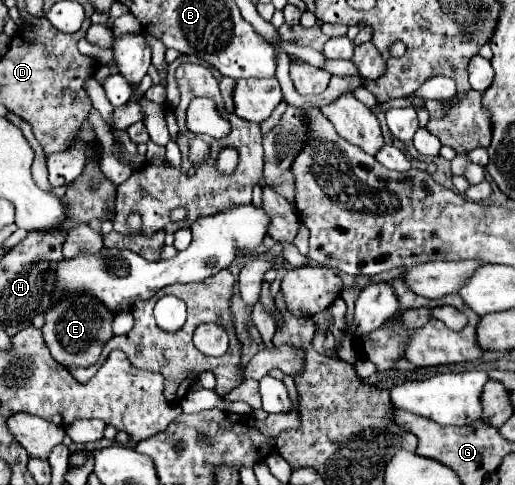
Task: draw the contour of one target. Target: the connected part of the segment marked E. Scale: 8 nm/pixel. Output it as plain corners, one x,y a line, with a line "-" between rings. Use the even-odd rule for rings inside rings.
77,296
77,298
63,300
55,308
47,310
45,324
43,324
43,338
51,350
51,356
61,366
87,368
99,360
103,346
111,340
113,336
111,322
113,322
113,314
105,306
101,306
97,300
91,300
89,296

